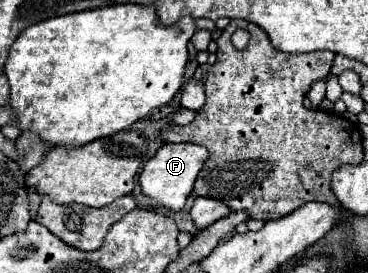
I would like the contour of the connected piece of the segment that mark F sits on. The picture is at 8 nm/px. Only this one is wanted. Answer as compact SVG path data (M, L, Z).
M167 143L167 145L163 145L145 163L145 167L139 175L139 185L141 185L143 195L147 195L149 199L157 201L159 205L163 205L171 211L181 211L185 207L187 197L191 195L195 177L197 177L199 169L203 167L203 163L207 161L207 157L209 157L209 153L201 145L193 145L193 143Z

